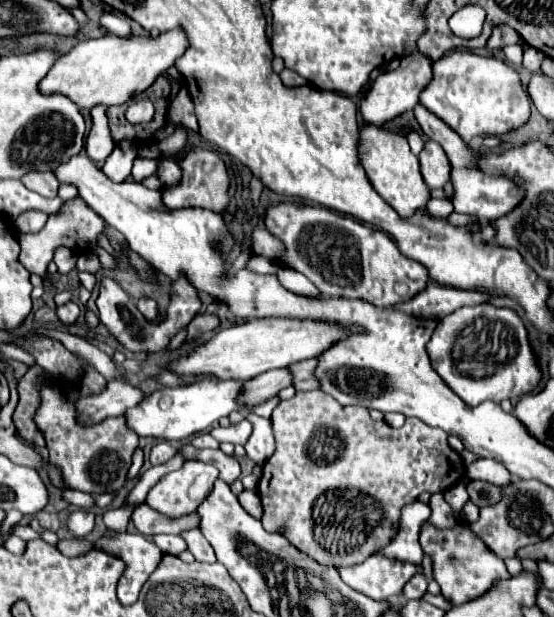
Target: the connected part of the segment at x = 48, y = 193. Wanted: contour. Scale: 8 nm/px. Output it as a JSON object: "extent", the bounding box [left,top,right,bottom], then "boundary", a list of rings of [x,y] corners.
{"extent":[23,171,59,197],"boundary":[[[49,171],[49,173],[27,173],[23,179],[23,185],[43,197],[57,197],[57,189],[59,189],[59,181],[55,179],[55,175]]]}

